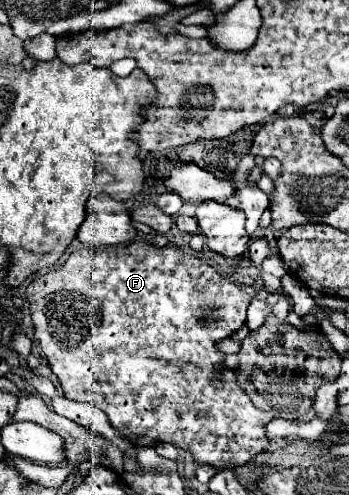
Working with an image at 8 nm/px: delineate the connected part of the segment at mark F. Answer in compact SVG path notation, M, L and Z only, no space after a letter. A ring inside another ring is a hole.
M135 241L131 245L119 245L119 247L103 247L97 251L93 251L93 247L83 247L75 253L71 253L63 265L51 269L45 275L35 277L27 285L25 295L29 299L31 319L33 319L33 327L35 327L35 341L39 343L43 355L47 357L51 371L59 377L65 397L71 401L85 401L85 403L99 407L107 415L111 427L117 429L125 439L129 439L133 447L153 447L157 443L173 443L173 445L189 451L197 463L207 463L217 469L245 465L253 455L263 453L267 449L269 437L265 433L265 425L273 419L273 413L257 409L251 403L251 399L247 397L247 393L237 385L235 379L225 379L225 387L221 387L221 389L211 385L213 373L225 369L225 355L219 353L215 349L215 345L219 341L231 337L237 329L241 329L245 325L245 313L251 303L251 295L247 291L243 291L239 285L235 285L233 281L221 277L213 267L203 263L199 257L191 255L189 251L185 251L181 247L169 247L169 245L155 247L149 241ZM205 309L215 311L215 317L211 321L205 321Z

